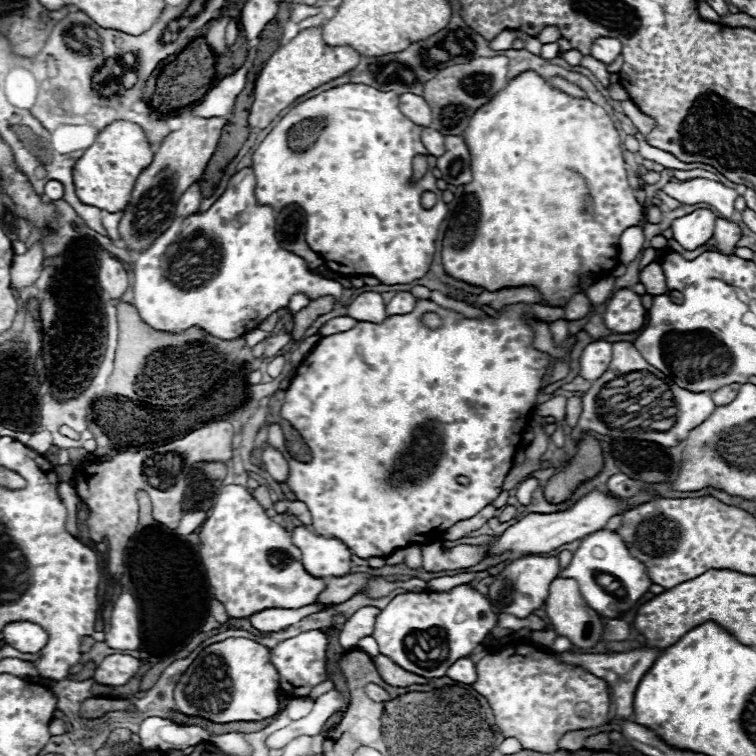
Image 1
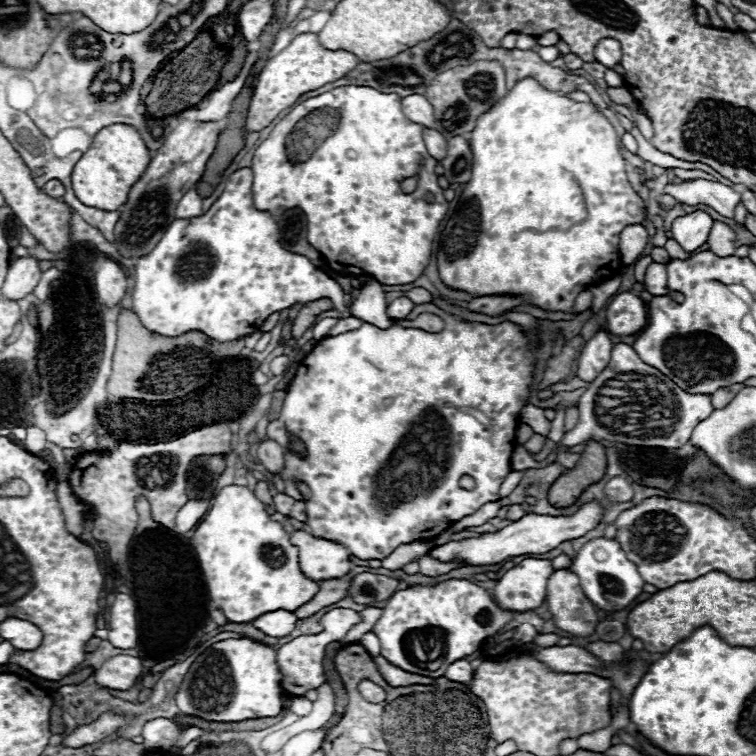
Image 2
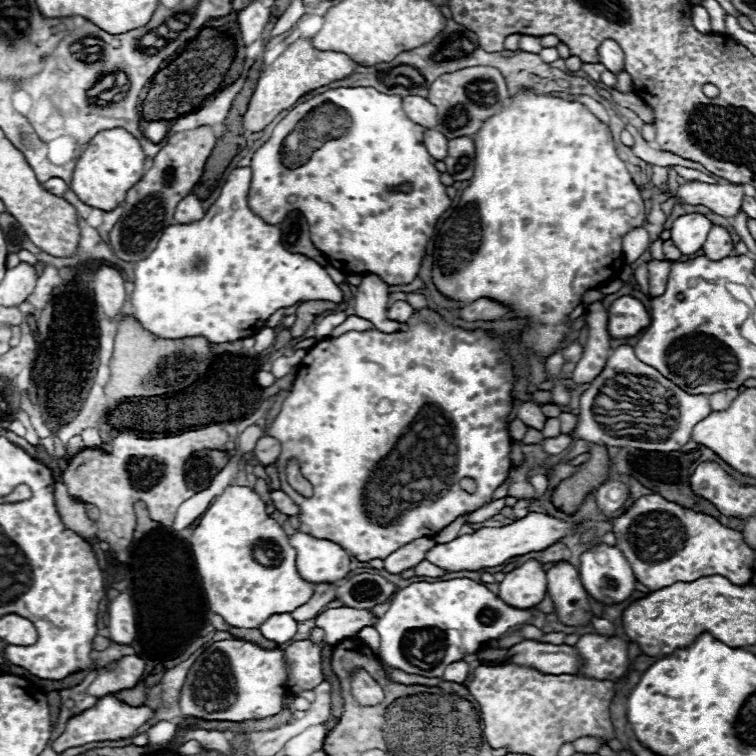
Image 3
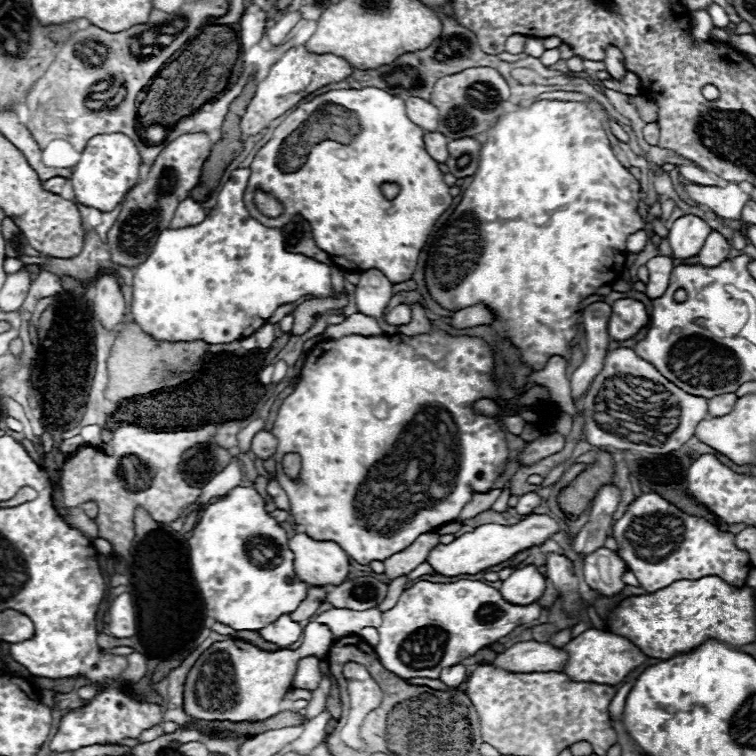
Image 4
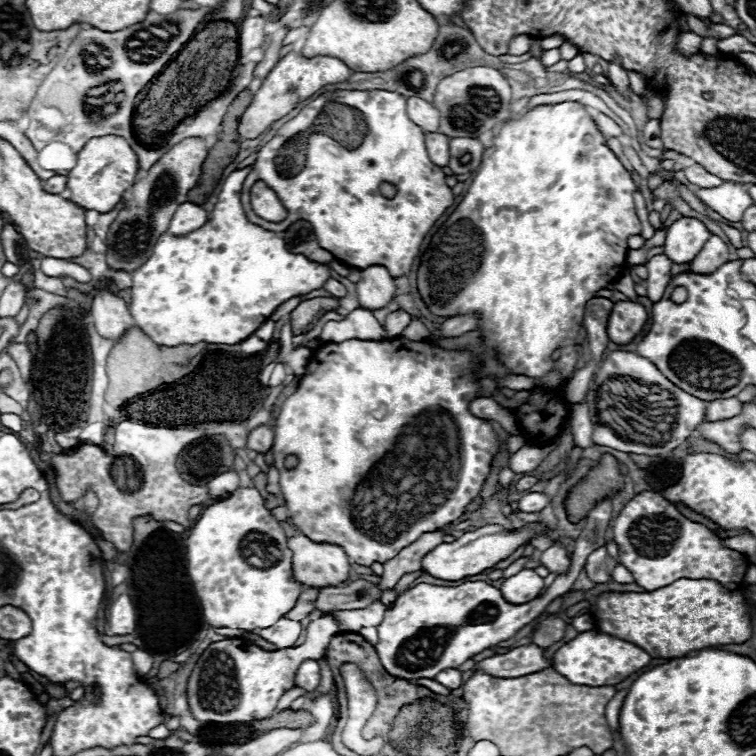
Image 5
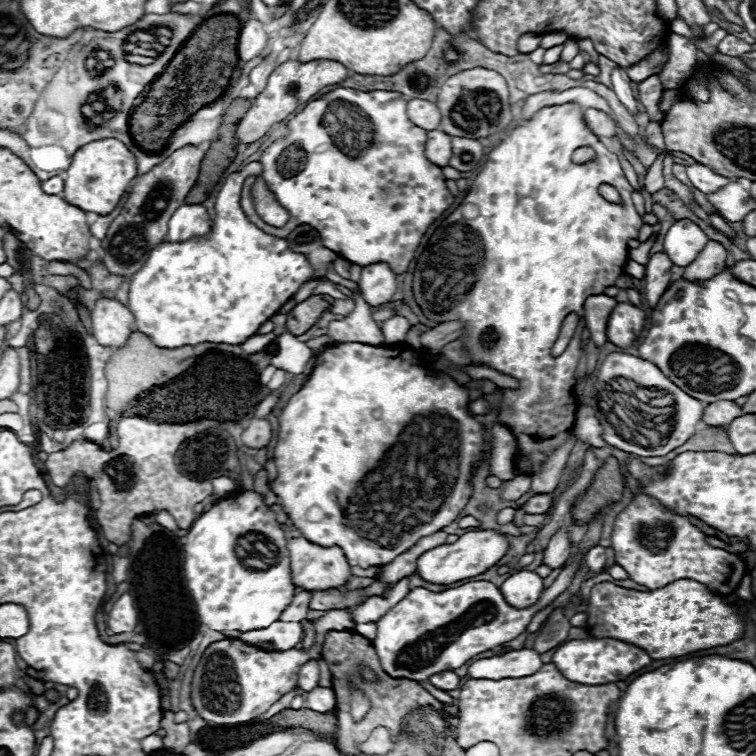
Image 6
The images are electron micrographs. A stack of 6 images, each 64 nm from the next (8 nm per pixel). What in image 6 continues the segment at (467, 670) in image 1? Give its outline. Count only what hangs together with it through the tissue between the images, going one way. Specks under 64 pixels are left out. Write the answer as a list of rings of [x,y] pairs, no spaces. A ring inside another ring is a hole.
[[[446,670],[446,672],[440,672],[438,676],[430,676],[428,682],[440,690],[456,690],[460,684],[460,678],[452,670]]]

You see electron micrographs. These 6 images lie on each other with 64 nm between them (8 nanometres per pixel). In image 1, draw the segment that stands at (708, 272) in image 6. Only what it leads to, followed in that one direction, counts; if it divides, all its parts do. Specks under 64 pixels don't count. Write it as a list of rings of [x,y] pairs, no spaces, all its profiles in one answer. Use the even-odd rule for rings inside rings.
[[[718,218],[714,226],[714,246],[722,254],[732,254],[738,240],[740,240],[740,228],[724,218]]]

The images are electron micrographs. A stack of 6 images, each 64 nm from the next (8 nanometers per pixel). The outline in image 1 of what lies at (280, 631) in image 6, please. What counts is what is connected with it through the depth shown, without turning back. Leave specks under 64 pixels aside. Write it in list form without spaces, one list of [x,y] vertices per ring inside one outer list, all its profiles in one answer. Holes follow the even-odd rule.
[[[304,606],[298,610],[286,610],[286,608],[270,608],[270,610],[262,610],[250,616],[250,624],[260,630],[260,632],[280,632],[292,624],[296,624],[298,620],[302,620],[308,614],[314,614],[318,610],[322,610],[326,606]]]

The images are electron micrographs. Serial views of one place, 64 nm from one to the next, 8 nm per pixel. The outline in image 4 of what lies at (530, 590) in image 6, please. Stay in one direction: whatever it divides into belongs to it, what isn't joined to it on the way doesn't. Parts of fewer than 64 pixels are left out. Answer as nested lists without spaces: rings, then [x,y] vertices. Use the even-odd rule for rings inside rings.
[[[524,566],[502,582],[500,592],[510,604],[530,604],[544,594],[544,588],[544,576],[534,566]]]

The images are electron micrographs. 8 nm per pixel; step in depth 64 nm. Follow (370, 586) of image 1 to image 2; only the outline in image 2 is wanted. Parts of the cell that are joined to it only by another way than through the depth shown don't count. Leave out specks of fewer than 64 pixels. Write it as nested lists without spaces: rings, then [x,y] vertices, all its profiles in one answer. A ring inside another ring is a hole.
[[[364,572],[352,578],[346,596],[352,598],[356,604],[372,606],[376,602],[386,602],[396,590],[398,590],[398,580]]]

